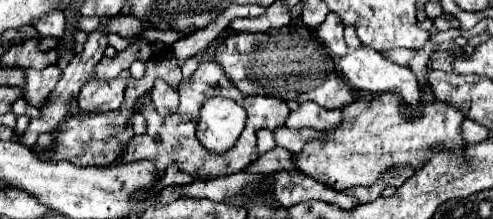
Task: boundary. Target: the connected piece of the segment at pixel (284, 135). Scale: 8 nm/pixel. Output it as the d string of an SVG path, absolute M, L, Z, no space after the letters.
M278 127L274 131L276 143L280 147L288 149L290 153L298 153L306 145L306 141L310 141L312 137L320 137L320 133L314 131L314 129L296 129L294 131L294 129L288 129L288 127Z

